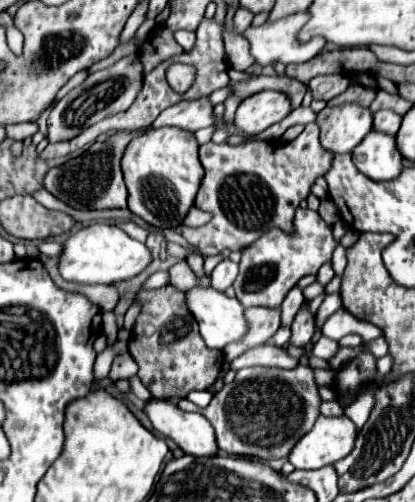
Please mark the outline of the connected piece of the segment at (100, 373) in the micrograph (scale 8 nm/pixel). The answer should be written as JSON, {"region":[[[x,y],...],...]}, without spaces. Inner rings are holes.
{"region":[[[116,341],[116,345],[114,345],[114,347],[108,347],[106,351],[98,353],[98,357],[96,357],[96,363],[94,363],[94,377],[96,377],[96,379],[100,379],[100,377],[106,377],[106,375],[110,373],[110,367],[112,367],[112,361],[114,361],[114,357],[116,357],[118,353],[126,353],[126,351],[128,351],[126,343],[122,343],[122,341]]]}

